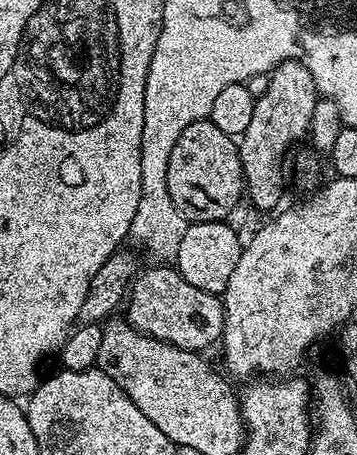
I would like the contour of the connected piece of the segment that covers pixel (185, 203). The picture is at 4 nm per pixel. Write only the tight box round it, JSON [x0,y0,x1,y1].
[167,119,245,221]

